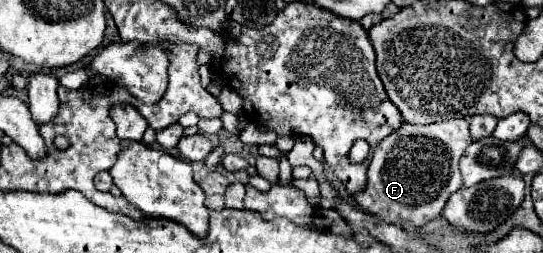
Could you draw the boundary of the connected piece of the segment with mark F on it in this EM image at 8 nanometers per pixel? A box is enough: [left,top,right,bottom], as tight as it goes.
[354,118,472,228]

